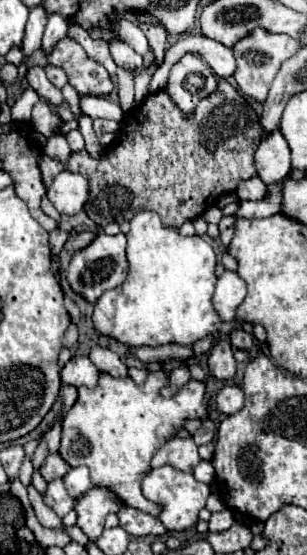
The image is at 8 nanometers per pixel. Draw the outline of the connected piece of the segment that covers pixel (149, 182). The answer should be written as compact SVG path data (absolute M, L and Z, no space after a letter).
M218 81L216 93L202 99L190 117L182 117L182 111L174 105L174 101L170 101L170 95L160 89L150 93L138 107L124 115L118 143L104 149L102 157L90 157L90 153L78 151L72 153L68 163L60 163L48 155L42 155L40 169L46 185L50 185L50 181L62 169L72 169L84 175L90 181L90 197L84 211L98 227L106 227L110 223L120 225L124 221L130 221L140 211L154 211L162 217L164 225L180 227L184 221L192 221L206 209L214 207L218 203L218 197L232 193L240 181L256 175L254 153L264 137L266 133L260 129L258 115L228 81Z

